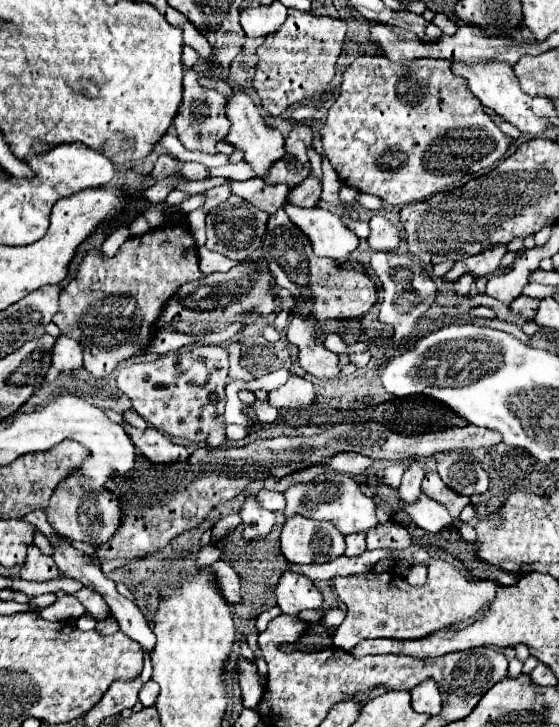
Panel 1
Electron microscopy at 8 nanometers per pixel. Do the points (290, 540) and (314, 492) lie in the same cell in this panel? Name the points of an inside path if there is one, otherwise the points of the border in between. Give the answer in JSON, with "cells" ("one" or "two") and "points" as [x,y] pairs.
{"cells":"two","points":[[286,519],[290,519],[295,515],[302,515],[317,521],[330,521],[335,526],[335,529],[338,529],[339,533],[345,536]]}

